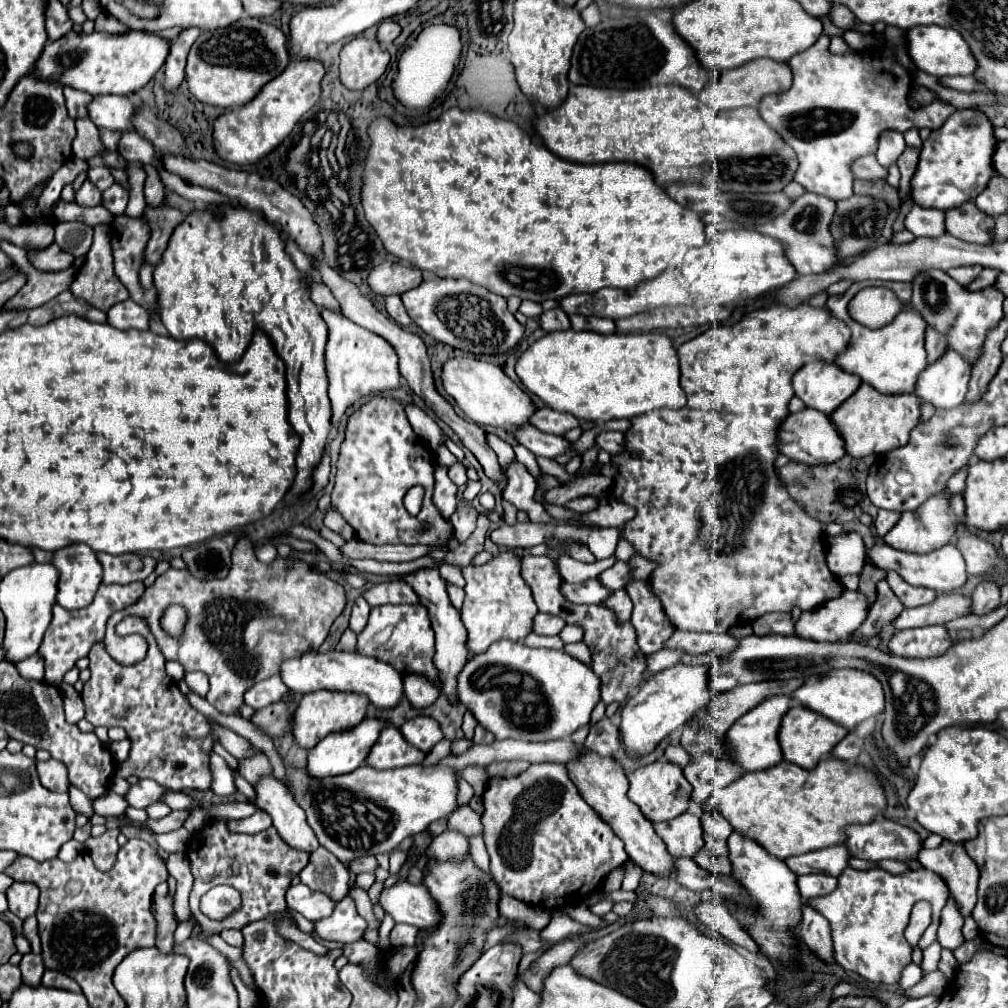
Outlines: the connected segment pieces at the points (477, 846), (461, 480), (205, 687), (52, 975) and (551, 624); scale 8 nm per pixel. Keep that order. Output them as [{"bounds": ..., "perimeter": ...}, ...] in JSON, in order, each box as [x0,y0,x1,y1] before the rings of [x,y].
[{"bounds":[469,836,493,878],"perimeter":[[[481,836],[471,838],[471,840],[469,840],[469,846],[471,846],[471,858],[473,858],[473,862],[477,862],[475,866],[481,868],[485,874],[489,874],[489,876],[493,878],[493,874],[491,874],[491,870],[489,870],[489,854],[487,854],[487,850],[485,850],[483,838],[481,838]]]},{"bounds":[449,462,467,488],"perimeter":[[[457,462],[457,464],[453,464],[451,468],[449,468],[449,478],[451,478],[451,482],[457,486],[457,488],[461,488],[465,482],[467,482],[467,474],[465,474],[465,466],[461,464],[461,462]]]},{"bounds":[183,672,209,698],"perimeter":[[[185,672],[183,680],[189,684],[189,688],[199,694],[201,698],[207,698],[207,692],[209,692],[209,678],[207,674],[203,672]]]},{"bounds":[43,970,81,992],"perimeter":[[[45,970],[43,986],[53,986],[53,988],[61,988],[61,990],[81,992],[81,986],[71,976],[67,976],[67,974],[59,972],[59,970]]]},{"bounds":[533,612,565,636],"perimeter":[[[537,612],[537,616],[533,618],[533,632],[541,636],[555,636],[561,632],[563,626],[565,622],[561,618],[545,614],[545,612]]]}]

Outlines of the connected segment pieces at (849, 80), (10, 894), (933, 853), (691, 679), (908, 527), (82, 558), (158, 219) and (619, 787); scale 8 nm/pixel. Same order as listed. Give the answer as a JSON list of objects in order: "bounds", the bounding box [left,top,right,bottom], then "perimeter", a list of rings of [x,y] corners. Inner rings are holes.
[{"bounds":[759,34,955,200],"perimeter":[[[821,34],[811,48],[789,60],[793,86],[759,102],[761,118],[795,148],[799,168],[793,180],[805,186],[807,192],[823,194],[831,200],[853,196],[851,162],[859,156],[875,154],[883,130],[905,132],[911,126],[937,130],[955,112],[951,104],[941,102],[913,112],[907,104],[911,86],[907,70],[895,64],[889,50],[883,50],[881,58],[875,60],[859,54],[835,56],[829,52],[829,36]],[[875,60],[883,60],[885,64]]]},{"bounds":[7,882,39,920],"perimeter":[[[15,882],[7,890],[7,900],[9,900],[9,910],[19,916],[21,920],[33,916],[37,912],[37,900],[39,900],[39,888],[35,884],[27,882]]]},{"bounds":[919,840,979,916],"perimeter":[[[943,840],[935,850],[923,848],[919,852],[919,862],[947,882],[953,898],[961,906],[963,916],[971,914],[977,904],[979,868],[965,852],[965,846],[961,842]]]},{"bounds":[621,662,711,756],"perimeter":[[[677,662],[671,668],[651,674],[639,688],[639,692],[631,696],[625,708],[621,710],[621,734],[625,748],[635,752],[637,756],[651,752],[663,738],[667,738],[671,732],[689,722],[693,714],[697,714],[709,702],[711,702],[711,688],[709,688],[707,664],[689,666]]]},{"bounds":[883,466,967,554],"perimeter":[[[967,466],[961,468],[957,474],[953,474],[953,478],[947,484],[947,492],[945,494],[931,496],[925,504],[921,504],[913,512],[903,512],[901,520],[885,534],[883,542],[887,546],[891,546],[891,548],[897,548],[897,550],[903,550],[903,552],[913,552],[913,554],[925,554],[925,552],[931,552],[933,548],[941,548],[941,544],[951,542],[953,540],[953,532],[955,532],[955,520],[949,516],[947,504],[949,504],[949,496],[953,492],[963,492],[965,476],[967,476]]]},{"bounds":[51,544,103,610],"perimeter":[[[69,544],[53,552],[51,566],[59,572],[57,604],[69,610],[89,606],[103,576],[95,552],[87,544]]]},{"bounds":[145,204,183,264],"perimeter":[[[161,204],[161,206],[145,206],[145,218],[147,218],[147,224],[151,228],[151,238],[145,246],[145,264],[157,264],[161,260],[161,254],[163,254],[163,248],[167,246],[167,240],[175,228],[177,222],[183,220],[183,214],[175,208],[167,208],[167,204]]]},{"bounds":[567,750,673,878],"perimeter":[[[585,750],[583,756],[569,762],[567,768],[569,768],[571,780],[579,788],[579,794],[583,796],[583,800],[589,802],[591,808],[601,816],[601,820],[613,828],[615,836],[619,836],[623,840],[625,852],[629,854],[629,858],[649,874],[655,874],[661,878],[671,878],[673,876],[673,856],[669,854],[667,844],[653,830],[653,824],[649,820],[645,820],[641,810],[629,800],[629,796],[627,796],[629,780],[625,776],[625,770],[621,768],[621,764],[617,760],[601,758],[595,752]]]}]

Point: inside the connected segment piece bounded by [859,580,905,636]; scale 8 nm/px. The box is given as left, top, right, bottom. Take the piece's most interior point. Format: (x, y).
(887, 606)

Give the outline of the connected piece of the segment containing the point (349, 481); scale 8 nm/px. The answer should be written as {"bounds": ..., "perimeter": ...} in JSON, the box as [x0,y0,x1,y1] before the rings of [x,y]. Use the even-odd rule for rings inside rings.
{"bounds":[333,398,453,544],"perimeter":[[[373,398],[347,422],[345,442],[337,460],[333,508],[355,528],[363,542],[371,544],[443,544],[453,530],[431,502],[435,452],[413,432],[405,410],[391,398]],[[413,486],[425,488],[421,512],[411,516],[403,498]]]}

